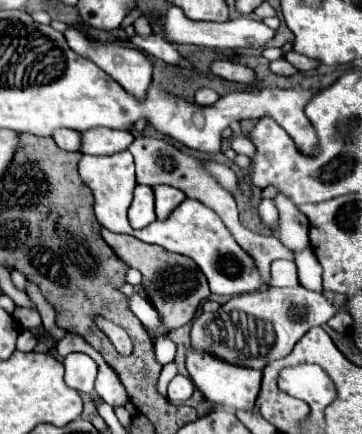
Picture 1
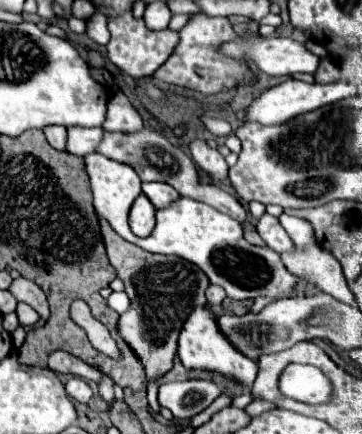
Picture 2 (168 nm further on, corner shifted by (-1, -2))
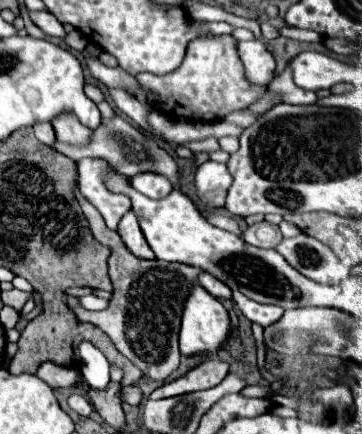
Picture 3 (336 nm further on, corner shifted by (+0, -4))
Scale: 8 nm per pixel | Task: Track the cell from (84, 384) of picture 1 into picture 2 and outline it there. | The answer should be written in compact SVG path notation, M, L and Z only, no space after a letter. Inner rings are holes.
M76 376L66 382L66 392L68 392L70 398L74 398L74 400L78 400L82 404L86 404L92 398L90 384L84 378L76 378Z

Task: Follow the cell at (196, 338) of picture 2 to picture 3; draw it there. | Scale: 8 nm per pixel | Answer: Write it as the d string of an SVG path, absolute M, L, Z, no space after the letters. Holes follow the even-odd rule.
M193 284L183 308L183 320L181 320L181 332L179 332L181 354L191 356L197 352L215 352L227 342L229 330L231 330L231 324L223 304L217 298L213 298L205 288L201 288L199 284Z

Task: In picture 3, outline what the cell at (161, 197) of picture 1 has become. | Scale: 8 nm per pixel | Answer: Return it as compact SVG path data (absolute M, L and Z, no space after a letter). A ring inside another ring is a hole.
M155 172L135 174L135 176L129 178L129 182L131 182L131 186L133 186L137 192L141 192L141 194L145 194L145 196L149 196L149 198L155 198L155 200L157 200L157 198L165 198L165 196L173 190L171 182L169 182L165 176L155 174Z

